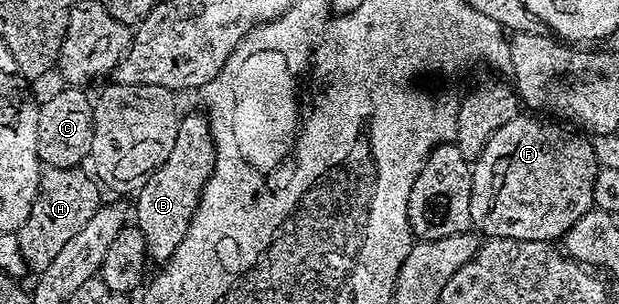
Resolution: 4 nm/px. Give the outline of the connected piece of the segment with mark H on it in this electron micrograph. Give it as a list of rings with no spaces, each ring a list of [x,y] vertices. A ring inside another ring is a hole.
[[[83,168],[44,169],[39,175],[39,191],[33,204],[33,212],[29,212],[29,220],[17,231],[21,252],[25,252],[25,260],[32,271],[41,272],[53,264],[57,252],[72,236],[77,236],[85,224],[93,217],[93,212],[101,204],[100,187],[96,179]]]

